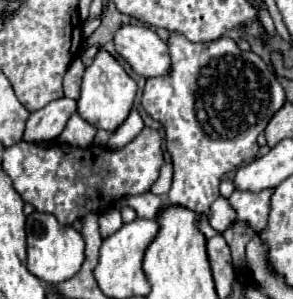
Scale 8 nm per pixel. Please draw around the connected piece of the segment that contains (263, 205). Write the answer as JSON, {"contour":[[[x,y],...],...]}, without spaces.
{"contour":[[[274,189],[250,193],[250,191],[234,191],[230,195],[230,205],[236,211],[236,221],[246,223],[254,233],[262,233],[266,229],[266,219],[270,213],[270,195]]]}

